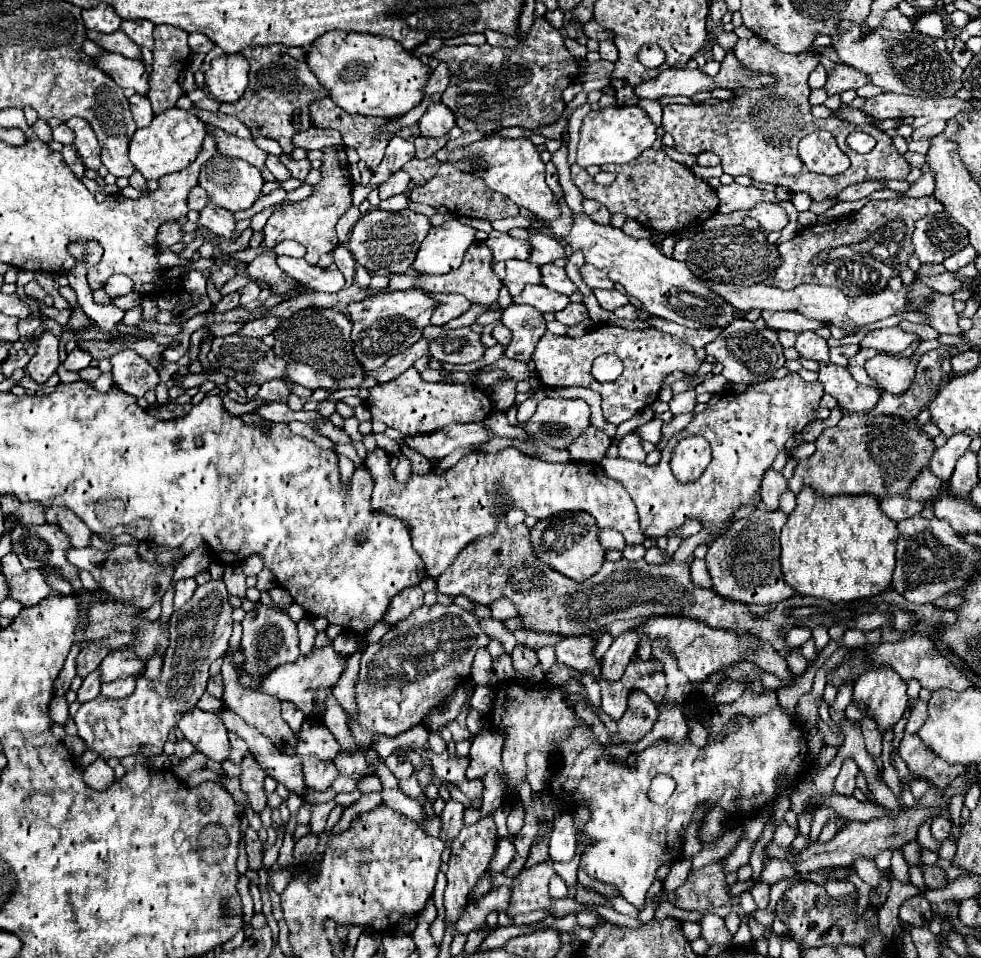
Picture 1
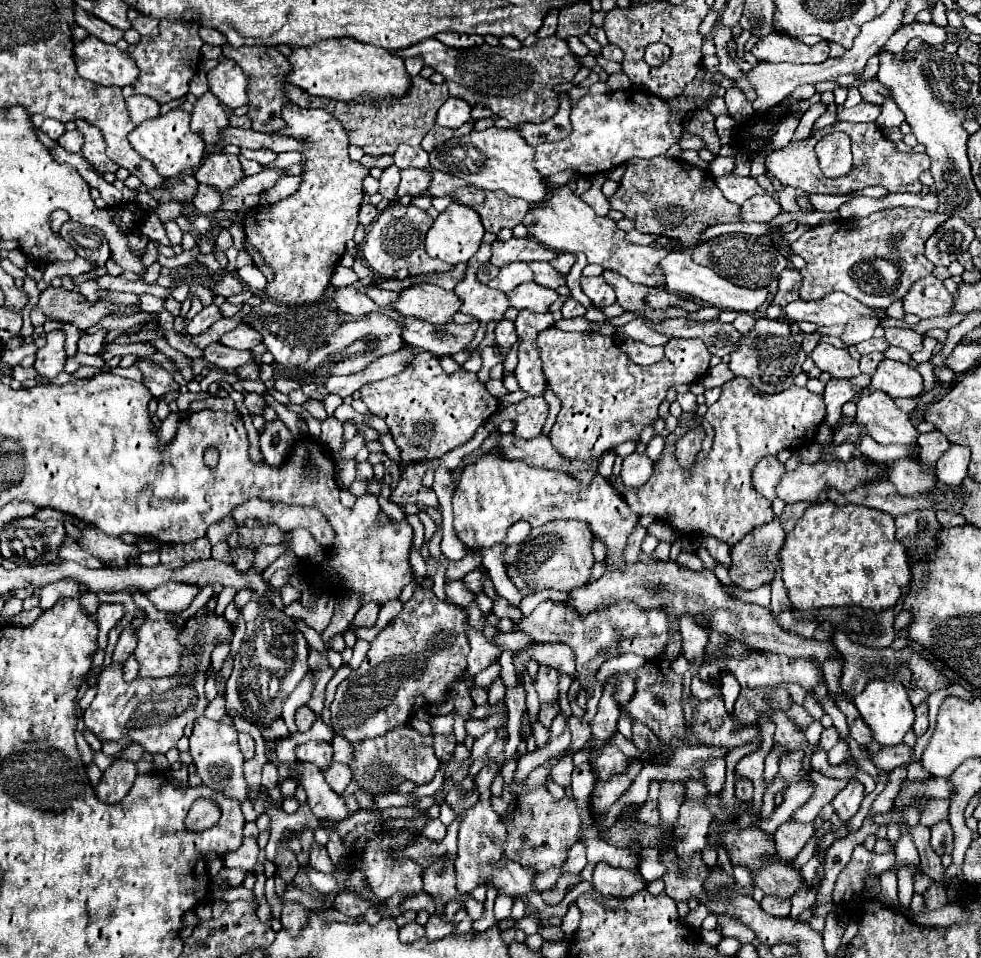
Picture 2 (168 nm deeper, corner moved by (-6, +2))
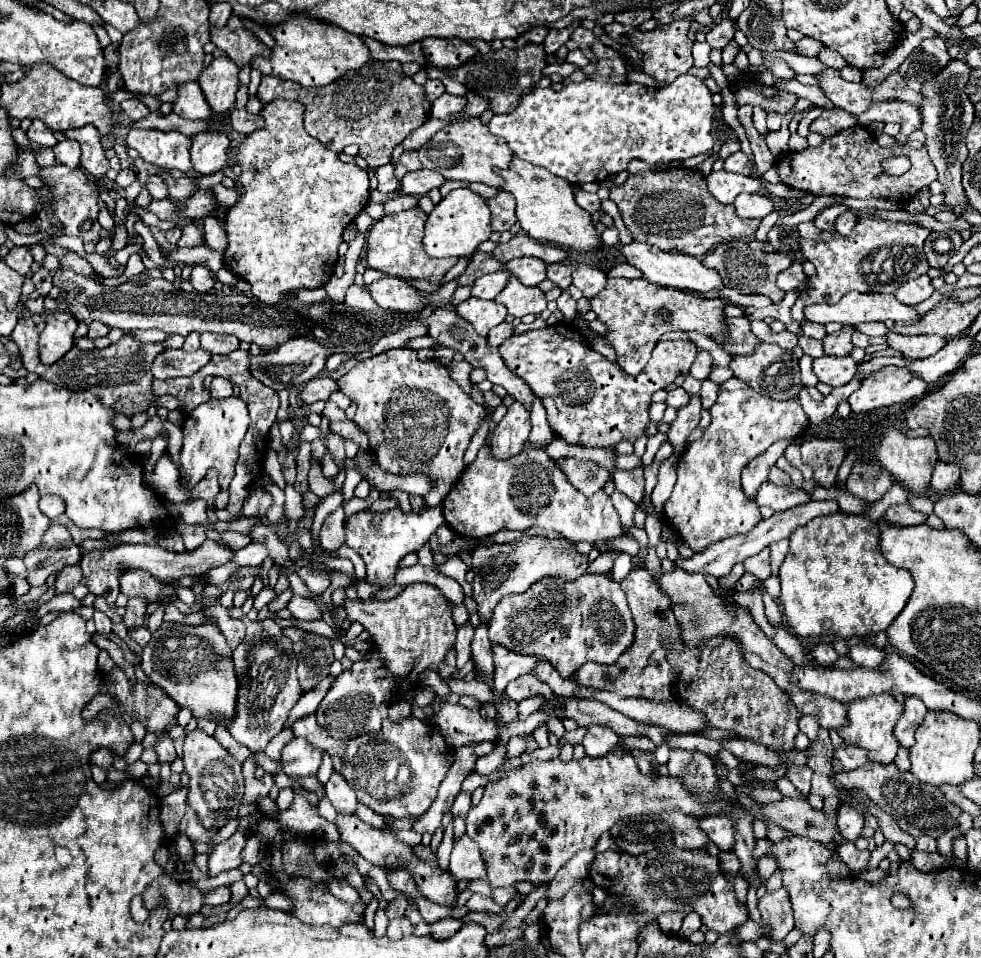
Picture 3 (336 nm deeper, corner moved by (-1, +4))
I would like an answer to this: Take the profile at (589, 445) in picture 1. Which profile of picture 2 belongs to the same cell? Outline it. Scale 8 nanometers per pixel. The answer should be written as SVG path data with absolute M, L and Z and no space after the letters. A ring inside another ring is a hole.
M549 327L543 333L539 333L537 345L539 345L539 355L543 361L543 373L547 385L561 401L561 411L549 433L549 439L555 445L555 449L559 449L559 453L571 459L601 455L605 451L611 451L619 443L637 441L641 437L643 427L655 423L657 409L663 403L669 387L679 383L699 381L709 369L709 359L711 359L711 353L701 339L671 339L665 345L665 357L655 365L643 367L627 359L627 355L615 345L611 337L603 337L593 331L565 333L557 327Z

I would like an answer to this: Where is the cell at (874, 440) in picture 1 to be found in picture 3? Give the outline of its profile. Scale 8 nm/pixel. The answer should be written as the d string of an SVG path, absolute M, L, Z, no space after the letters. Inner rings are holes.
M764 483L756 495L756 503L758 507L768 505L774 511L786 511L790 507L802 505L810 501L810 493L804 489L788 489L788 487L780 487L774 483Z

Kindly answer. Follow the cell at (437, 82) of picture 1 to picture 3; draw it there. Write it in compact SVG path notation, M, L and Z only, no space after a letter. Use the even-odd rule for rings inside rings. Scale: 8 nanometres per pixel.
M374 61L364 65L360 71L346 73L326 87L312 89L266 75L258 87L258 99L262 99L262 103L270 103L274 99L296 99L304 103L304 125L312 137L336 153L340 153L348 143L356 143L360 147L358 155L364 157L370 167L390 163L394 147L428 121L432 107L424 87L416 85L412 77L404 75L398 61Z

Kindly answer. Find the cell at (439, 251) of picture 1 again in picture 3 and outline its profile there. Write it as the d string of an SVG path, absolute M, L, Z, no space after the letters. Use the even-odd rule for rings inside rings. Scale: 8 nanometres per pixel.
M454 189L428 215L422 243L430 257L470 257L490 233L490 209L484 199L470 189Z

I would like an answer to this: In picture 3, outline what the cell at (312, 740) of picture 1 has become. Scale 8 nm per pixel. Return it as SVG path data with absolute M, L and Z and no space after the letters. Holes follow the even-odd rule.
M294 737L282 749L284 773L290 777L316 775L320 763L322 763L322 753L316 747L310 747L310 743L306 743L306 739Z

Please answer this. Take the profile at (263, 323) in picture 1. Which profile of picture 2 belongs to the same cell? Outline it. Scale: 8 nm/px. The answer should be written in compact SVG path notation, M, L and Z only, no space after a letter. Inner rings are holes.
M239 325L237 329L225 333L221 339L219 339L221 345L227 345L227 347L233 347L233 349L253 349L255 345L261 343L261 337L259 333L255 333L251 327L247 325Z

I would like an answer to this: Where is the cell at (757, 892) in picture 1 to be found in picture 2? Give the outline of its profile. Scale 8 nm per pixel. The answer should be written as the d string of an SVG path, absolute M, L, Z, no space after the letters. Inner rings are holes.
M765 895L761 901L761 909L773 917L789 917L791 901L789 899L777 899L771 895Z

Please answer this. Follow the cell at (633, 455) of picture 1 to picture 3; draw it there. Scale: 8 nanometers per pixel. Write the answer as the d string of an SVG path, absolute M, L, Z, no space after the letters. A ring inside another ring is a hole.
M636 467L630 471L616 469L612 477L614 477L614 485L620 493L624 493L634 503L640 503L640 499L644 495L644 471L642 471L642 467Z

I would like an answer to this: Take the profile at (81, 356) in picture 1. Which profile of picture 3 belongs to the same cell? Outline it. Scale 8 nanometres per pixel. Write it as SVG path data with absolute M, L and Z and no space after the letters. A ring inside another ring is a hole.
M94 321L94 323L90 323L86 337L90 337L90 341L94 341L94 339L104 337L104 335L108 335L108 333L110 333L110 327L106 327L106 325L100 323L100 321Z

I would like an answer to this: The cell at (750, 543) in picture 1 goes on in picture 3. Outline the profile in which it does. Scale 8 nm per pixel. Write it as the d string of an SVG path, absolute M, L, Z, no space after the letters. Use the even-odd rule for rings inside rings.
M766 547L766 551L760 551L758 555L752 555L750 559L742 561L746 573L752 573L758 581L764 581L770 577L770 549Z

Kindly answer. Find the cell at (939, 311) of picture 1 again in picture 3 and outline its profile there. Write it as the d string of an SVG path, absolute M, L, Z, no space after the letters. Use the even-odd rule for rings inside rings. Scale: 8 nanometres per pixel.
M920 275L918 279L910 279L910 281L906 281L904 285L900 285L900 287L896 289L894 297L896 297L900 303L912 307L912 305L918 305L918 303L922 303L924 299L928 299L928 297L932 295L932 291L934 291L934 287L932 287L932 283L930 283L930 277L928 277L928 275Z

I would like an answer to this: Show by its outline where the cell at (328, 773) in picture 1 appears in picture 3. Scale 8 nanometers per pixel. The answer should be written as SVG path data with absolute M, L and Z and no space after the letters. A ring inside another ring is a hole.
M336 771L332 773L332 777L328 779L328 783L324 785L328 799L332 801L334 809L340 813L354 813L356 811L356 793L354 789L346 783L346 779L342 779L342 775L338 775Z

